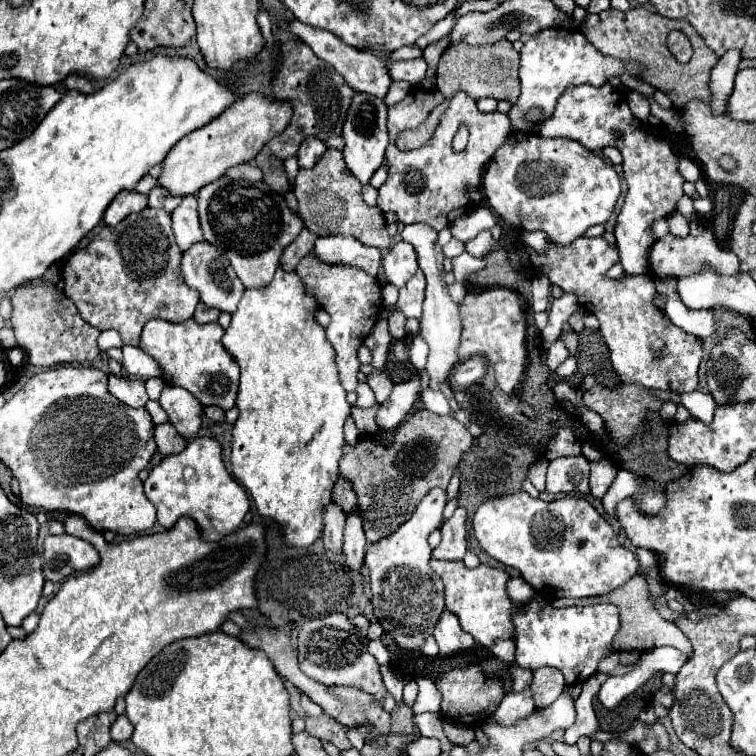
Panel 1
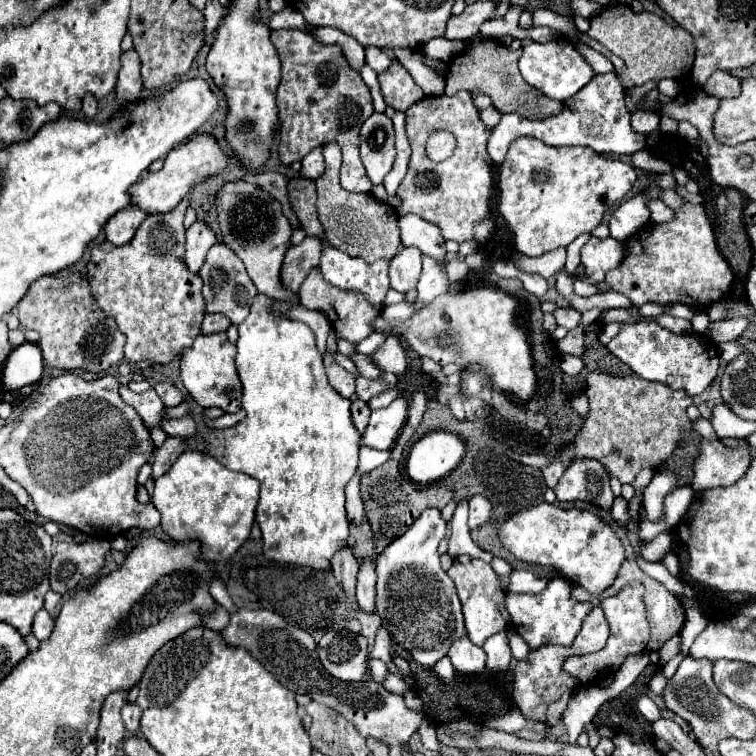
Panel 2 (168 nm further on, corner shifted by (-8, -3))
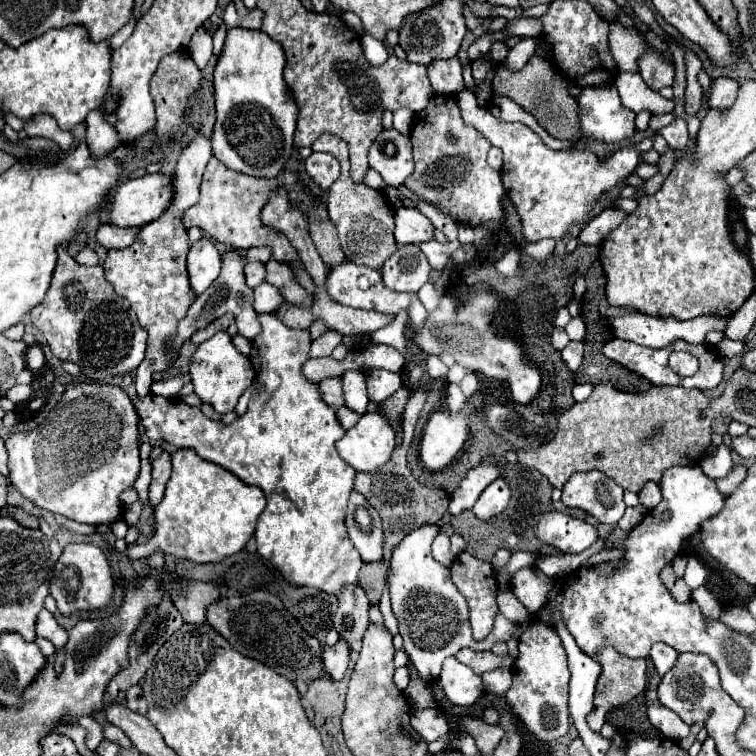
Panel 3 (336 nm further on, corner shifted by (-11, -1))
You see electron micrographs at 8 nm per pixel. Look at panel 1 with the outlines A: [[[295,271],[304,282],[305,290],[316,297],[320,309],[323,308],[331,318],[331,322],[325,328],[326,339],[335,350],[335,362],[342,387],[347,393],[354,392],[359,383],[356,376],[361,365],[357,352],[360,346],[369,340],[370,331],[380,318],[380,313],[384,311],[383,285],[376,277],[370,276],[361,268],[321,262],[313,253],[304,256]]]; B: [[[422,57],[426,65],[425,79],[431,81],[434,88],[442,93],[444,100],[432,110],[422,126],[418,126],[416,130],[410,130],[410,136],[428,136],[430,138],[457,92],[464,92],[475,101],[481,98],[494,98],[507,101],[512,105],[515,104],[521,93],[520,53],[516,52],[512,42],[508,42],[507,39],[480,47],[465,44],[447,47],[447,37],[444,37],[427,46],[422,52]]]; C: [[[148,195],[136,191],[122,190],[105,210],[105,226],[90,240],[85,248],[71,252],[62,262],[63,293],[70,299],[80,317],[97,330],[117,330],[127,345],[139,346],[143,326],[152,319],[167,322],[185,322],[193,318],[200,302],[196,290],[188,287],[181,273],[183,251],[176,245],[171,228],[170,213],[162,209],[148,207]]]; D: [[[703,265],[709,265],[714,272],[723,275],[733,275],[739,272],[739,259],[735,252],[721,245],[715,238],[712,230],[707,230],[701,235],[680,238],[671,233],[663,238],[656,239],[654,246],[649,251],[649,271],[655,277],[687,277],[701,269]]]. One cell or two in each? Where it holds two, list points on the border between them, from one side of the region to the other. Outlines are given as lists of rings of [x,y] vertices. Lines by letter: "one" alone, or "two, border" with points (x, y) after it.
A: one
B: two, border (447, 47), (438, 58), (434, 85)
C: two, border (147, 207), (130, 213), (114, 227), (105, 225)
D: one

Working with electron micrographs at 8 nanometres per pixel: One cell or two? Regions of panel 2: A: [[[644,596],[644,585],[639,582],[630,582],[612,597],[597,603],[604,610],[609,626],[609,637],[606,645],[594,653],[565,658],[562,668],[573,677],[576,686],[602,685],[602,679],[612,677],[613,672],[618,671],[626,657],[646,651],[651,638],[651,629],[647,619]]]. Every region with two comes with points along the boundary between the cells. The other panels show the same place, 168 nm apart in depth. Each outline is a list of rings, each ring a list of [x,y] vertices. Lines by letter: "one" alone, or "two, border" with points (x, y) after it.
A: one

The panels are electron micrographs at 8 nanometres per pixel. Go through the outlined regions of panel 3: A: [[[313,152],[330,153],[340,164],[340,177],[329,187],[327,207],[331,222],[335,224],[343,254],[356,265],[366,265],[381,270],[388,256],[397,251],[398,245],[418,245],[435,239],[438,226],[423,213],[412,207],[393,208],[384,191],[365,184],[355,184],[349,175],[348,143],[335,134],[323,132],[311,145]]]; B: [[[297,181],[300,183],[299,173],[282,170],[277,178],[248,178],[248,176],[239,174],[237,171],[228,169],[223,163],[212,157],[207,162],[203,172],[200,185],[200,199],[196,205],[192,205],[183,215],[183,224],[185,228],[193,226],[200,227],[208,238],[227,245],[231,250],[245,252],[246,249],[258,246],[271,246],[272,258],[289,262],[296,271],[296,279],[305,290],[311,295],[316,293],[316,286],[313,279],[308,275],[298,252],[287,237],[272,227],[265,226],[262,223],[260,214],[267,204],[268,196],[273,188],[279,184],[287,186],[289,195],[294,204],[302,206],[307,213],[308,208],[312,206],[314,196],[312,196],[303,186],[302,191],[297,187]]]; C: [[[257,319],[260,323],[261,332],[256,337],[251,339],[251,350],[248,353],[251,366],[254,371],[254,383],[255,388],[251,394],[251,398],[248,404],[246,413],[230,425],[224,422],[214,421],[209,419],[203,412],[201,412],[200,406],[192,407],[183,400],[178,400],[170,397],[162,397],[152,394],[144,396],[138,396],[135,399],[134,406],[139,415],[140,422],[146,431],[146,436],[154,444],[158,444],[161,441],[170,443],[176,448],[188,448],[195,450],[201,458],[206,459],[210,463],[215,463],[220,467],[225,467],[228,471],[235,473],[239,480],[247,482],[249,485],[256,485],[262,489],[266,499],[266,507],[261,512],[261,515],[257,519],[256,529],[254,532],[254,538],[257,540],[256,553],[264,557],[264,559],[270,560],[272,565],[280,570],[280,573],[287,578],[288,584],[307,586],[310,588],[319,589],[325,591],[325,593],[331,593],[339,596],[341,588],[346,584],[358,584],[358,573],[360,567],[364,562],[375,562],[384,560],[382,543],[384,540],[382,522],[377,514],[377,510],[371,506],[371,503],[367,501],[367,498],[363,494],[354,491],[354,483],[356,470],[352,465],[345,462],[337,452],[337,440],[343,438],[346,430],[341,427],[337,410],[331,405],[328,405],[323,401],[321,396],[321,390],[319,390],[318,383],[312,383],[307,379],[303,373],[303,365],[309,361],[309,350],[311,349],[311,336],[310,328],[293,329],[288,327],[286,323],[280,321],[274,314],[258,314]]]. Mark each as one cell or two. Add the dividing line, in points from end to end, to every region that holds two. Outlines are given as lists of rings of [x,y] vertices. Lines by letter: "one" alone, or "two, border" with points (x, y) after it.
A: two, border (396, 208), (393, 220), (393, 236), (398, 244)
B: one
C: two, border (353, 490), (347, 497), (344, 520), (347, 534), (358, 555), (364, 561)

